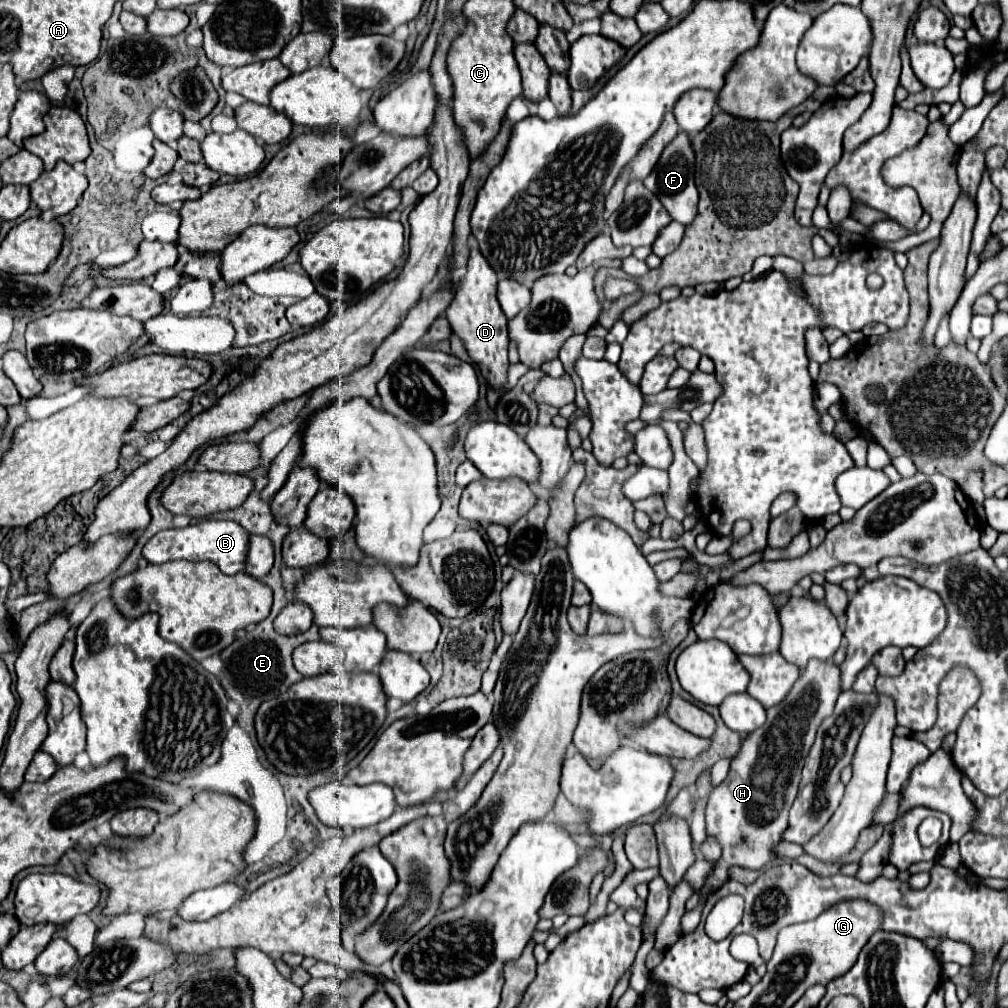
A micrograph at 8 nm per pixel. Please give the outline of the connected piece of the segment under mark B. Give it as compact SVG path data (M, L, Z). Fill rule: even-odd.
M202 520L186 528L170 528L154 534L142 548L142 556L152 564L164 564L168 560L188 560L188 562L214 562L226 574L238 574L246 564L248 532L230 520Z

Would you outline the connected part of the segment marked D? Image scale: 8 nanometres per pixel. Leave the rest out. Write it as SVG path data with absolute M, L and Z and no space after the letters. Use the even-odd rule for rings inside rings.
M472 250L468 260L468 272L460 280L456 296L452 304L446 310L446 318L450 320L450 326L454 334L460 336L464 342L464 348L472 362L480 368L480 374L486 378L490 388L504 388L506 374L508 374L508 320L504 312L500 310L500 304L496 300L496 274L480 254L480 250Z

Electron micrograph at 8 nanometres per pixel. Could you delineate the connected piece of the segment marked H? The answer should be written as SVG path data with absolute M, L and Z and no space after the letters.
M810 660L810 664L806 664L806 668L802 670L794 688L790 690L790 696L786 696L786 700L782 700L782 704L776 704L774 708L768 710L768 720L766 720L764 728L758 728L758 732L750 732L746 736L740 752L732 758L730 772L728 772L726 780L718 788L712 790L710 800L708 800L706 830L710 836L718 838L718 842L722 844L722 856L716 862L714 872L706 880L706 886L702 888L702 898L712 888L716 890L728 880L728 868L732 864L742 866L742 868L750 868L750 870L760 870L766 864L772 864L776 860L772 846L780 842L782 832L786 830L788 810L790 810L790 806L796 798L796 792L798 792L804 760L806 760L806 756L814 744L818 724L826 716L832 714L838 694L840 694L840 668L830 660L826 660L826 662Z

